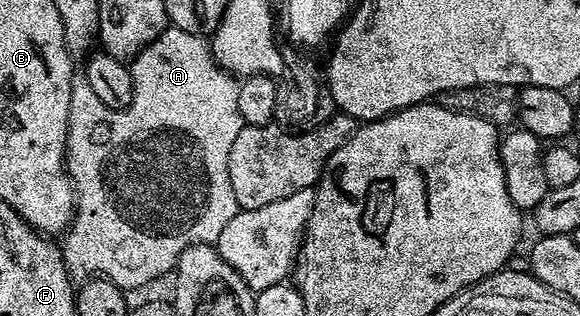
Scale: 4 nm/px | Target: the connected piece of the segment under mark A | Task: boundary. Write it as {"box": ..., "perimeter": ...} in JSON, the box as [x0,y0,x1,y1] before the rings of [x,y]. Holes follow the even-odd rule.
{"box":[61,27,244,288],"perimeter":[[[168,27],[156,38],[150,46],[138,53],[130,63],[131,77],[133,78],[133,102],[127,109],[114,109],[97,98],[93,93],[93,86],[85,78],[75,78],[71,82],[71,101],[69,102],[69,126],[67,127],[67,159],[65,167],[71,176],[71,184],[75,187],[75,219],[71,221],[61,240],[63,261],[67,271],[76,281],[82,282],[88,278],[102,278],[111,280],[118,288],[143,288],[163,275],[170,273],[175,263],[191,244],[214,245],[219,239],[221,230],[240,212],[239,203],[233,194],[233,182],[229,182],[229,152],[233,148],[234,139],[243,129],[244,122],[239,112],[238,79],[218,67],[211,52],[210,43],[201,34],[189,34],[185,30]],[[161,96],[167,98],[167,124],[147,124],[149,116],[151,122],[157,118],[157,110],[161,116]]]}

